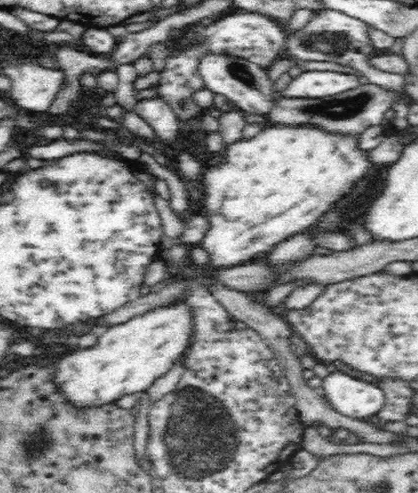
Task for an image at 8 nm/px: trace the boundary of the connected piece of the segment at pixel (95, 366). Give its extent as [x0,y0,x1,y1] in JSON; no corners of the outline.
[58,299,197,404]

